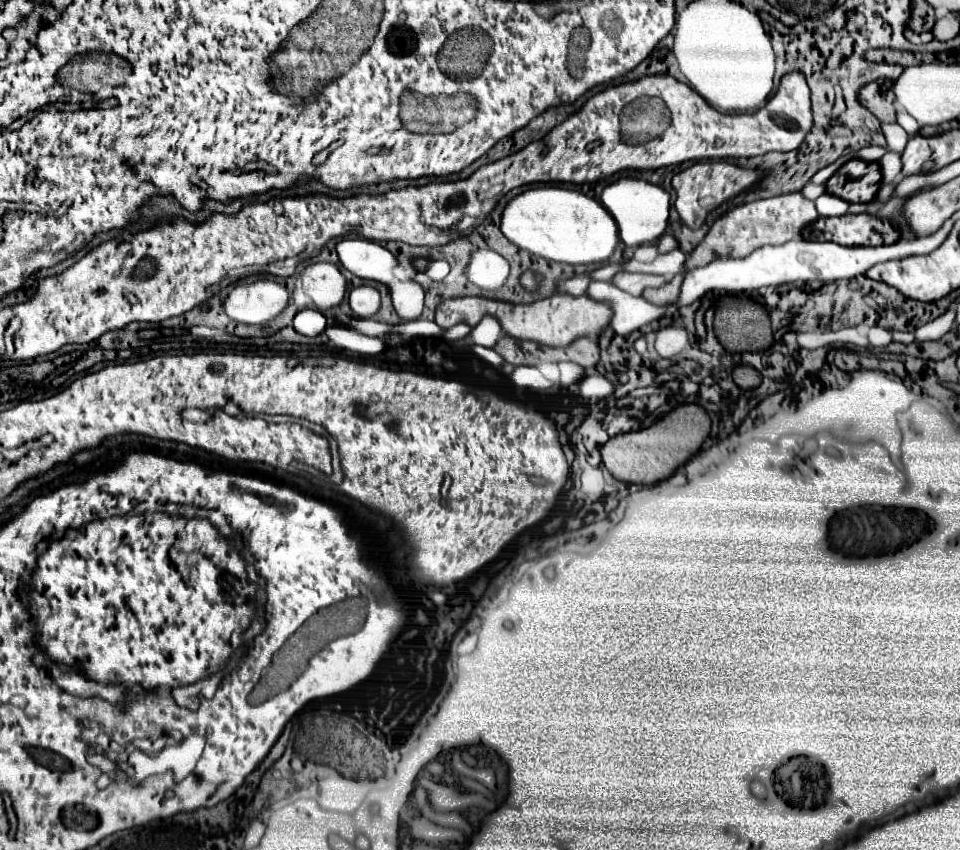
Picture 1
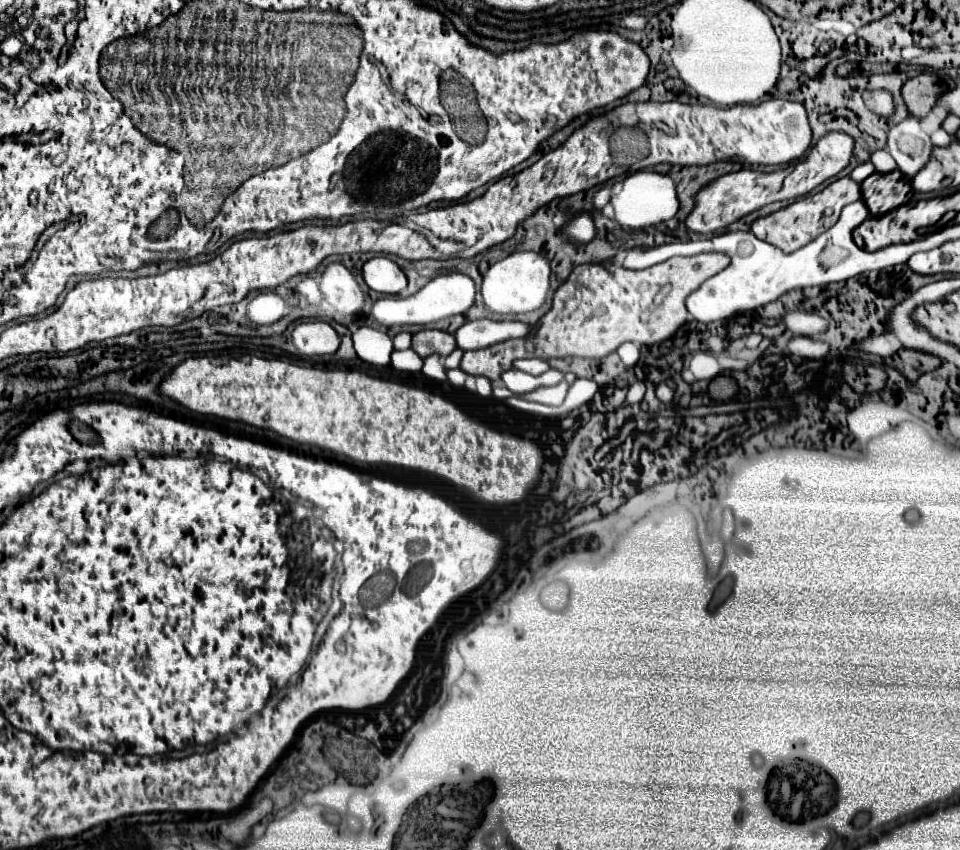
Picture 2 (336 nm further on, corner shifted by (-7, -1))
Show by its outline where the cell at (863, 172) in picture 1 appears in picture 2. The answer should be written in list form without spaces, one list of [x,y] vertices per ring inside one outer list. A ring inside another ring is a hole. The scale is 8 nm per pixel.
[[[893,170],[889,174],[873,172],[861,182],[861,194],[869,212],[873,216],[881,216],[909,202],[913,196],[911,178],[905,178],[905,174],[899,170]]]

